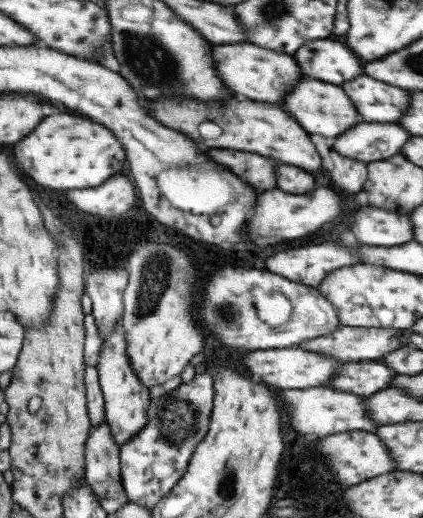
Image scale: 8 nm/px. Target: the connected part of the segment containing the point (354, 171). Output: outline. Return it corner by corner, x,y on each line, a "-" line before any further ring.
331,148
330,157
334,163
331,177
334,186
347,195
354,196
364,190
368,183
368,163
343,156

